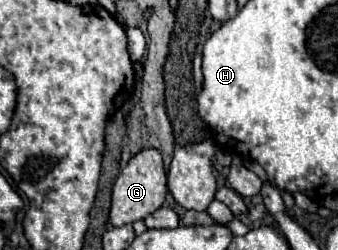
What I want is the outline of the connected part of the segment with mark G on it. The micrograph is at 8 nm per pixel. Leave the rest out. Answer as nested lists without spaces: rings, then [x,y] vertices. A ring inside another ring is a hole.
[[[145,148],[131,158],[131,162],[121,170],[119,178],[115,180],[109,220],[113,226],[125,226],[143,220],[147,214],[161,208],[165,196],[167,196],[167,174],[161,160],[161,152],[155,148]]]

